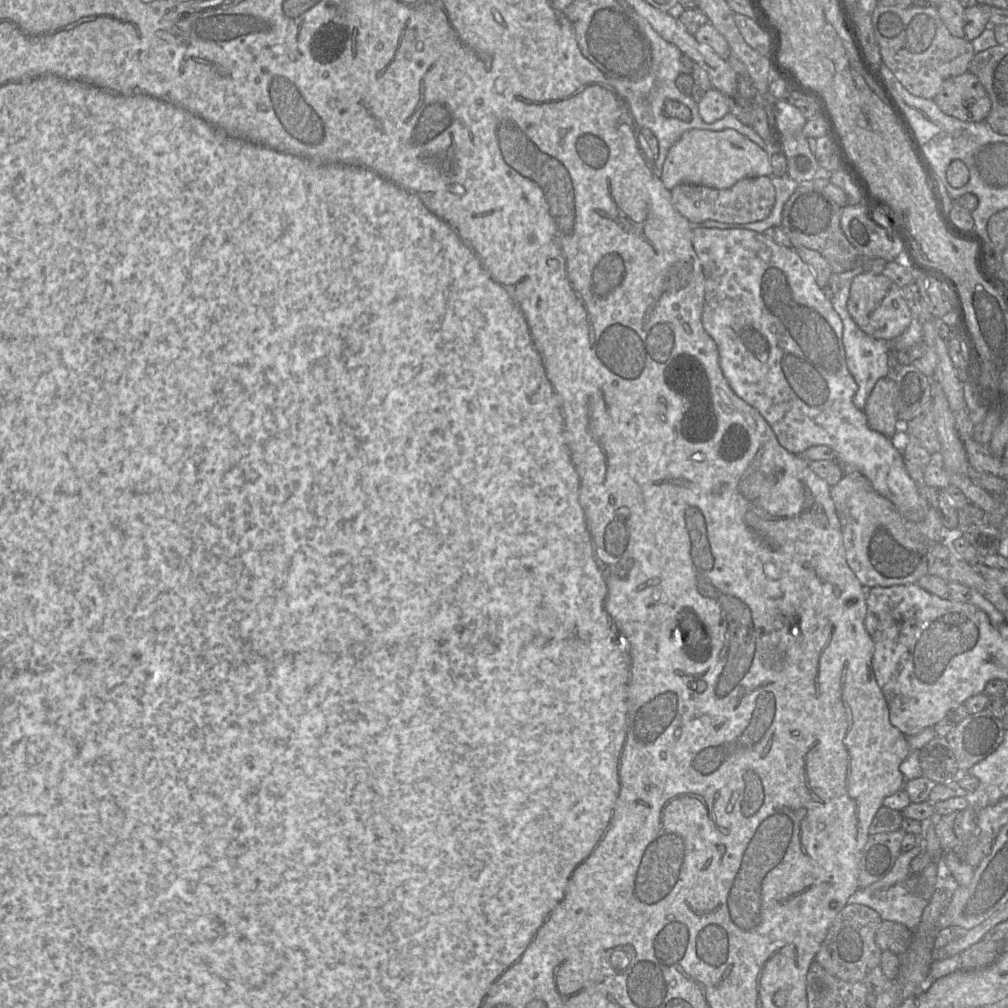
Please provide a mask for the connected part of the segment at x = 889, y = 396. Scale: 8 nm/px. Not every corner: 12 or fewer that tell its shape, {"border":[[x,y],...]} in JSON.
{"border":[[879,379],[867,398],[868,426],[896,432],[896,386]]}

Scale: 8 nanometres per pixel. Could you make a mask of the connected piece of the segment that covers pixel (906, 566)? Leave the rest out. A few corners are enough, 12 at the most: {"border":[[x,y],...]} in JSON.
{"border":[[858,471],[830,494],[863,587],[913,584],[947,540],[911,521]]}

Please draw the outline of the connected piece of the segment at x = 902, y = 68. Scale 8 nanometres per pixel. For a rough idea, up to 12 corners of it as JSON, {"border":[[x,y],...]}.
{"border":[[877,4],[882,62],[934,99],[968,71],[971,41],[937,7]]}

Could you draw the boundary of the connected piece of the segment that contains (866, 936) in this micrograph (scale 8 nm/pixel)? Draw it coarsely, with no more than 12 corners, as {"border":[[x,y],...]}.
{"border":[[847,903],[815,960],[846,982],[880,967],[882,918]]}

